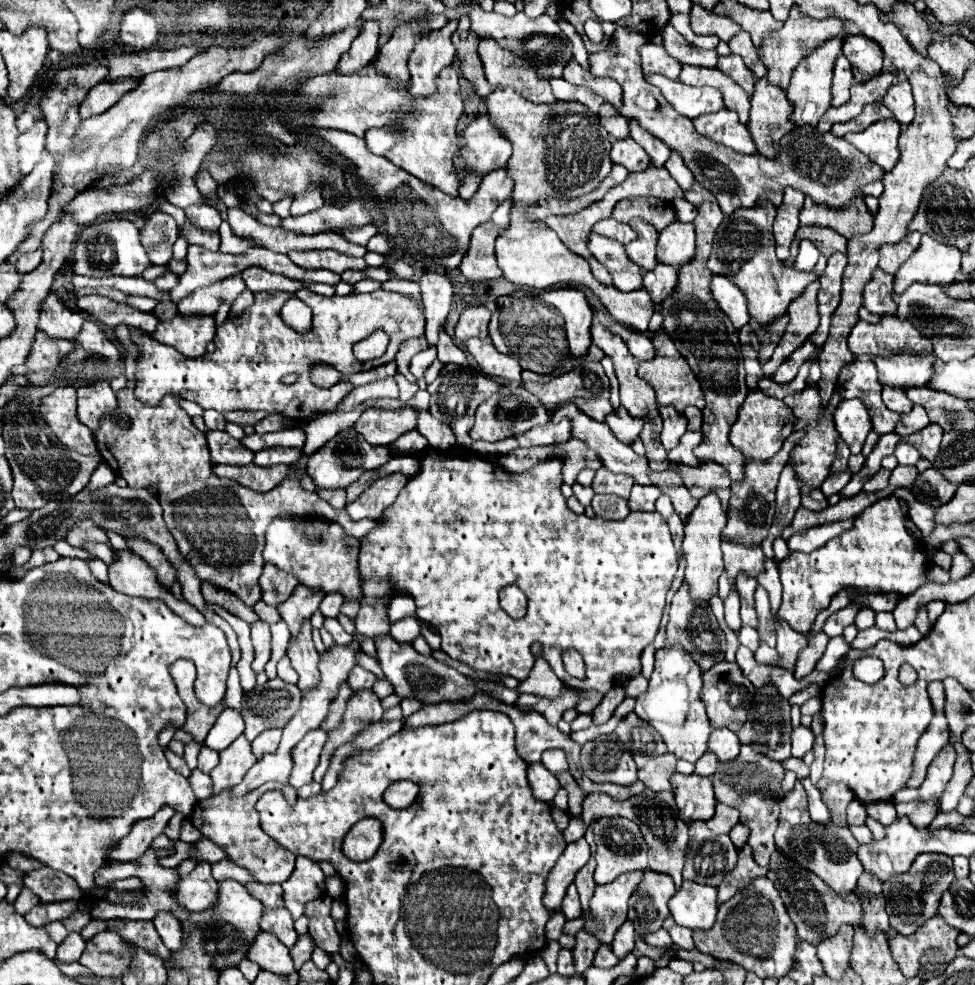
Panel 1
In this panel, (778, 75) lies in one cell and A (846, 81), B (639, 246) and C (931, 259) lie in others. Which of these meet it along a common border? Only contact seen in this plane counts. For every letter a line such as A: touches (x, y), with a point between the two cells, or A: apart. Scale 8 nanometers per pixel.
A: apart
B: apart
C: apart

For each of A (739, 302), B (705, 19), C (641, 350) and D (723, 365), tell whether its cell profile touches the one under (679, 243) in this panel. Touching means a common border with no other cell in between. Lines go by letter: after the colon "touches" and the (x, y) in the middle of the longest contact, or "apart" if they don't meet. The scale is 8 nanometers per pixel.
A: apart
B: apart
C: apart
D: touches (695, 245)

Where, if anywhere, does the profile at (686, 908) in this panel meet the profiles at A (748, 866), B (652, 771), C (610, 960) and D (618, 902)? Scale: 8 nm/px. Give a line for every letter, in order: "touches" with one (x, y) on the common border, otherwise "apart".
A: touches (717, 894)
B: apart
C: apart
D: apart

